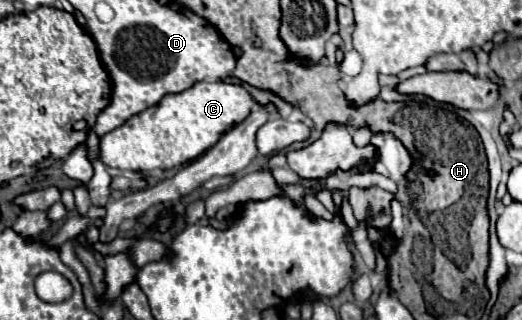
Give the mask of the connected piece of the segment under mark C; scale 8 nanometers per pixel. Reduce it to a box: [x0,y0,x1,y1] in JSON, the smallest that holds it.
[99,81,253,171]

